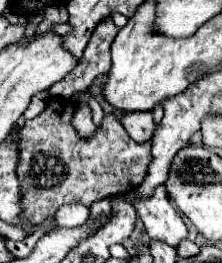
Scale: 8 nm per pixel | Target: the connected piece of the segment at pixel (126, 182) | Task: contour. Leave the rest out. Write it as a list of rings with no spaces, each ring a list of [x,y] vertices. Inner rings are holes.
[[[51,98],[47,108],[37,118],[27,120],[19,130],[21,150],[17,176],[23,190],[23,218],[31,224],[41,224],[49,216],[55,216],[57,208],[61,208],[63,204],[81,202],[85,206],[91,206],[97,200],[121,196],[139,186],[147,174],[151,142],[133,142],[129,134],[121,130],[115,114],[107,114],[95,136],[83,140],[71,126],[73,112],[75,108],[69,100]]]

